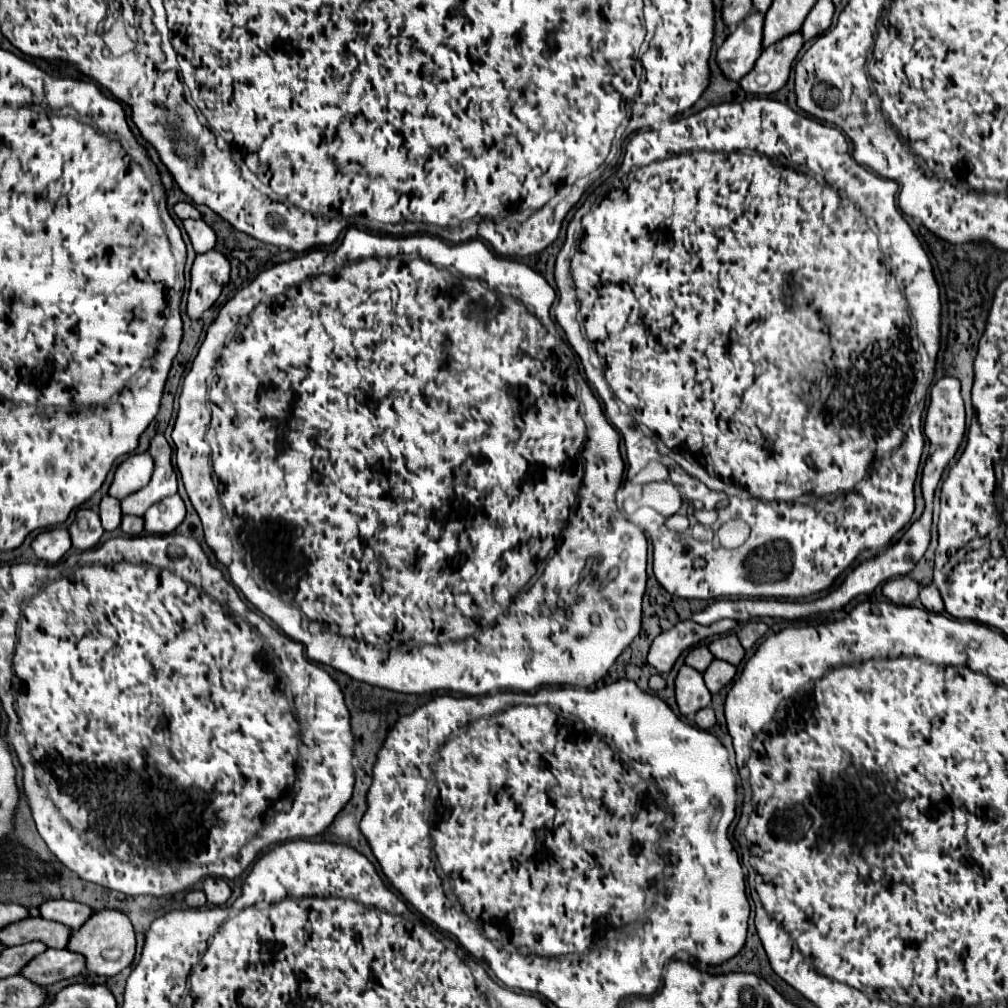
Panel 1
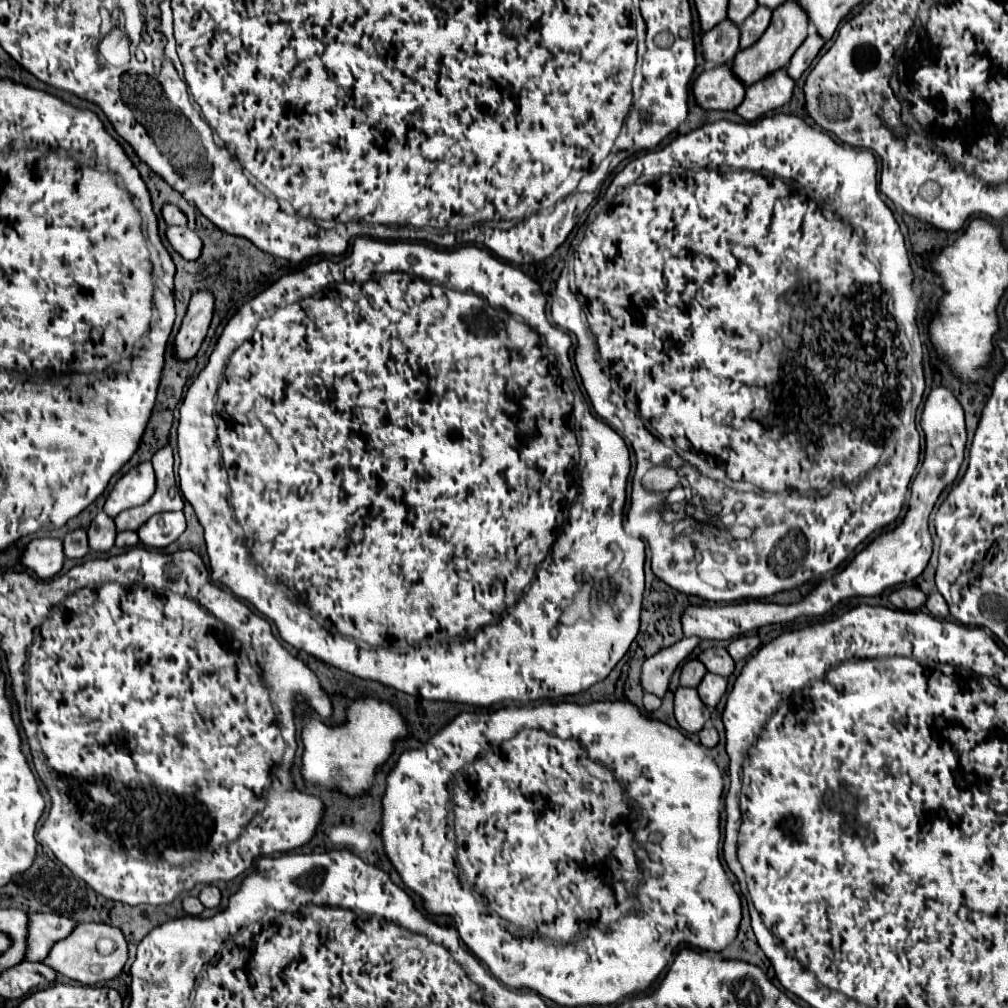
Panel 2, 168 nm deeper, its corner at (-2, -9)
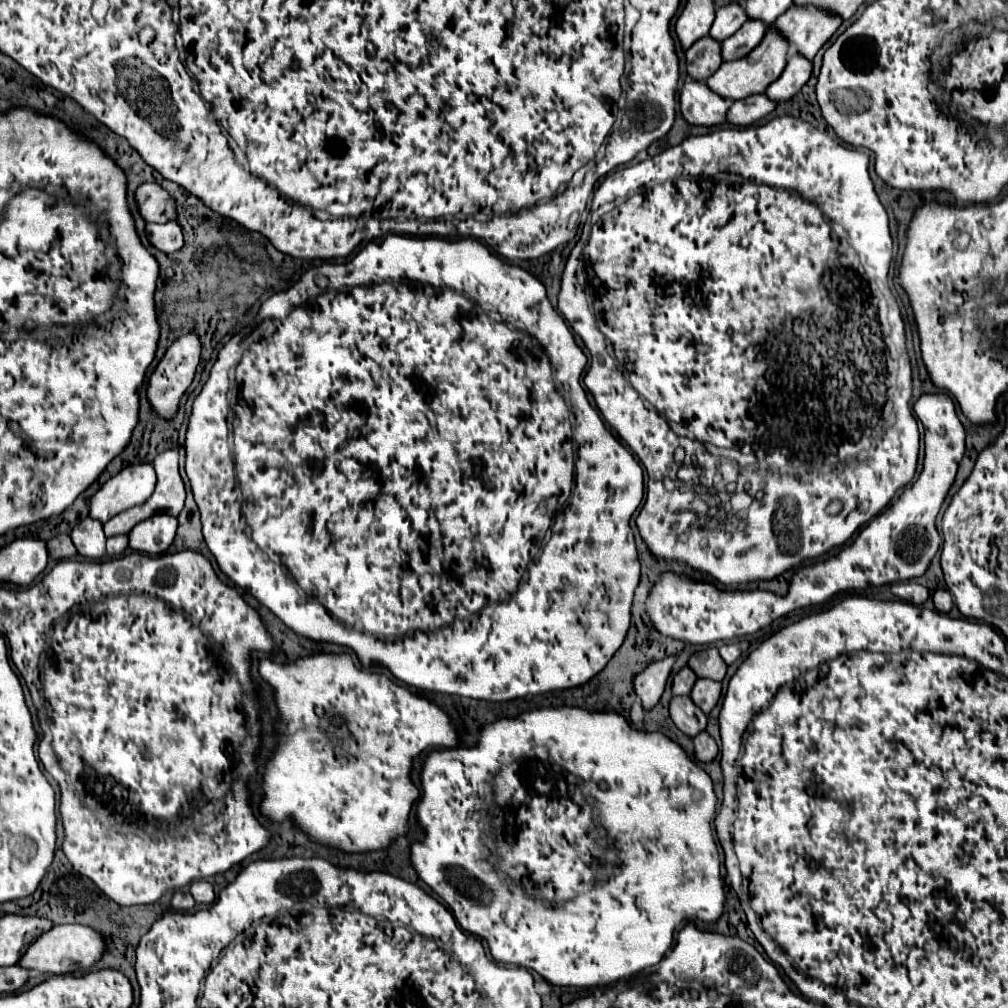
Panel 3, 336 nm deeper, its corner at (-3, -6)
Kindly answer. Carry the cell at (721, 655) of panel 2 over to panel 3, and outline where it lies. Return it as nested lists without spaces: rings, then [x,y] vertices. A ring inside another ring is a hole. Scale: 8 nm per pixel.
[[[714,647],[694,653],[688,659],[688,667],[696,673],[696,677],[702,677],[702,679],[722,681],[726,675],[726,663],[720,659],[718,649],[714,649]]]

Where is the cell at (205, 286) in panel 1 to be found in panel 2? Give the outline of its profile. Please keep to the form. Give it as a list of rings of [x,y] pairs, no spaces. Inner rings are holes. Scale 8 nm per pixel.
[[[209,288],[197,290],[191,296],[187,314],[175,336],[175,354],[179,360],[189,360],[197,354],[197,350],[209,330],[213,310],[215,310],[215,296]]]

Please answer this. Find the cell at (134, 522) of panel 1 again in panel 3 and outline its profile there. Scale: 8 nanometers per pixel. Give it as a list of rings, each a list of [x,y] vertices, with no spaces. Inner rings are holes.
[[[116,535],[116,537],[110,537],[108,543],[106,543],[106,551],[110,557],[118,557],[122,553],[128,551],[128,537],[126,535]]]

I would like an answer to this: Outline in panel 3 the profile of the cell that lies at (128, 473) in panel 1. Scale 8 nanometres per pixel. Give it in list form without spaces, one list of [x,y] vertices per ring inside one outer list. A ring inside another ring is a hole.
[[[148,463],[130,465],[118,475],[110,477],[90,499],[90,515],[100,523],[106,523],[114,515],[144,503],[156,485],[154,467]]]

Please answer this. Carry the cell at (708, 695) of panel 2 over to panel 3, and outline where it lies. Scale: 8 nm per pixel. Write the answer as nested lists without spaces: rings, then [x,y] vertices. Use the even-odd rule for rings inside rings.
[[[698,679],[694,683],[694,689],[690,693],[690,699],[694,701],[694,705],[698,705],[706,715],[714,709],[714,705],[718,703],[722,693],[722,685],[712,681],[712,679]]]

